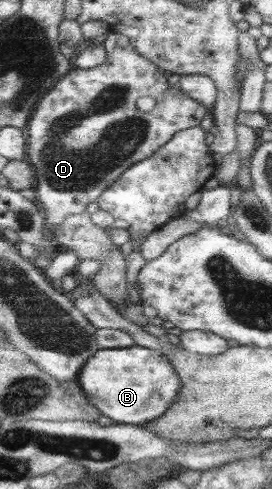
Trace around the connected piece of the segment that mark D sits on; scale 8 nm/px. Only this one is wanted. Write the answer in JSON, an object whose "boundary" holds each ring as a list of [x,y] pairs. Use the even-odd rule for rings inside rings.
{"boundary":[[[107,32],[102,47],[104,61],[91,68],[71,68],[61,76],[36,102],[23,131],[26,136],[24,158],[33,168],[35,199],[44,212],[45,229],[51,239],[54,228],[67,215],[83,212],[126,168],[151,156],[177,132],[198,126],[205,114],[204,106],[185,96],[177,83],[170,86],[165,72],[135,52],[121,33]],[[141,96],[155,100],[148,112],[140,111],[135,105]]]}

